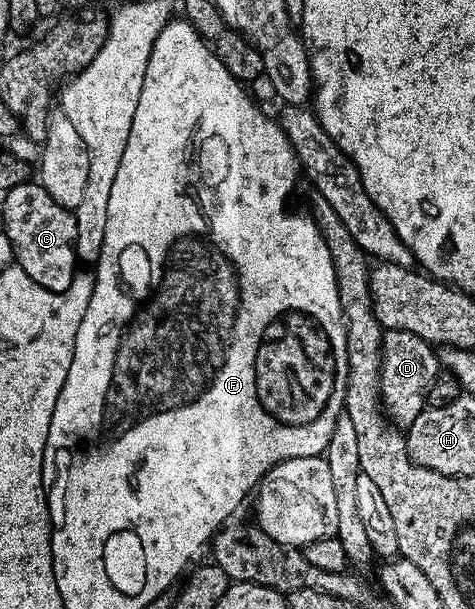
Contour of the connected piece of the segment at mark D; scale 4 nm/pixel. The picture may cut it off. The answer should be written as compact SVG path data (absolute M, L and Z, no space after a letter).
M384 330L383 345L380 350L379 391L380 398L387 408L390 420L406 429L425 409L427 391L440 374L436 348L423 338L408 330Z

